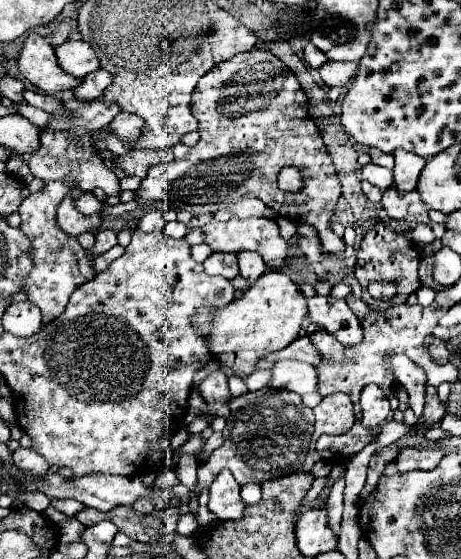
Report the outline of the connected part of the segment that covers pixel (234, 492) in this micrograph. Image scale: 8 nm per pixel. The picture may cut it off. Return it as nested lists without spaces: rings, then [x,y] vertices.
[[[224,468],[208,490],[208,510],[214,512],[220,520],[238,520],[244,512],[244,500],[240,498],[240,484],[236,484],[234,476]]]

